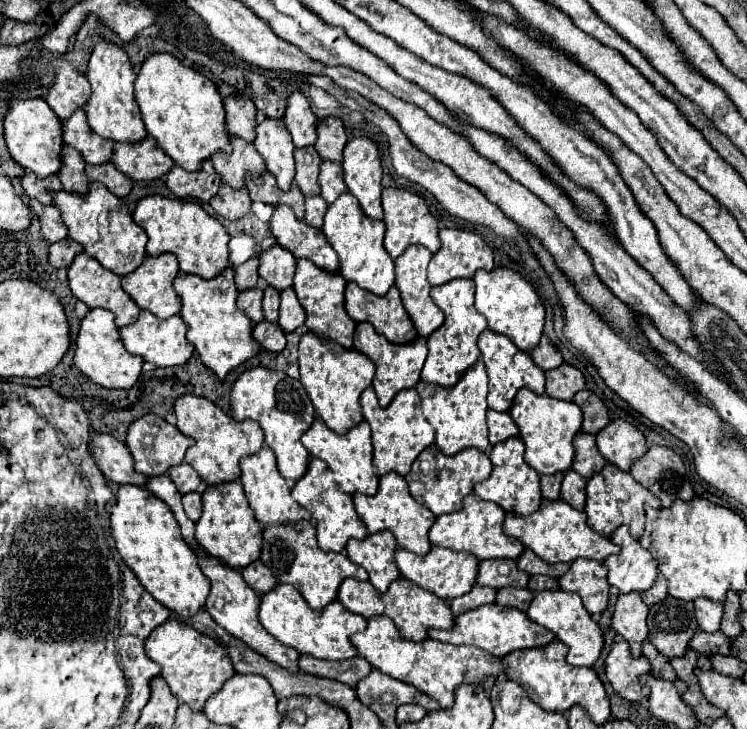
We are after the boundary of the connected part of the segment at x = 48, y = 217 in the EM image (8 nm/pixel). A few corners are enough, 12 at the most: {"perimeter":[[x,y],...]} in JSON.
{"perimeter":[[31,199],[39,215],[41,233],[49,243],[67,237],[59,209]]}

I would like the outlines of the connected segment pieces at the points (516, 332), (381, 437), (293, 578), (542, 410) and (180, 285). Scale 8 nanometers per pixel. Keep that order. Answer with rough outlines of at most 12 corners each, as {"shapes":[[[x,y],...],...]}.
{"shapes":[[[477,271],[475,309],[519,349],[539,345],[545,307],[519,273]],[[415,389],[361,393],[377,475],[405,477],[435,441]],[[309,521],[269,525],[263,565],[311,609],[367,581],[345,553],[325,553]],[[521,389],[509,415],[527,465],[565,473],[583,421],[579,405]],[[233,269],[179,275],[187,339],[223,381],[255,357]]]}

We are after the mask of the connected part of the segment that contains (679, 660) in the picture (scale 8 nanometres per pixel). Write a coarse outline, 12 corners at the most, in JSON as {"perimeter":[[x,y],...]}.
{"perimeter":[[695,651],[671,659],[677,677],[687,685],[697,685]]}

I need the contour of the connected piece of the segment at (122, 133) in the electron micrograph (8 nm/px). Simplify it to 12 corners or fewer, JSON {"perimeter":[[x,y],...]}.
{"perimeter":[[95,45],[85,105],[91,129],[115,143],[147,137],[121,47]]}

